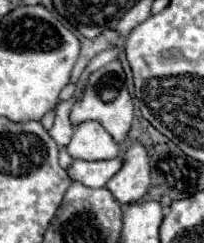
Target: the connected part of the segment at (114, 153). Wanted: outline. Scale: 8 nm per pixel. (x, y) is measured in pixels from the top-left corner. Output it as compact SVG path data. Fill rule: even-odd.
M99 122L77 124L67 150L77 160L111 160L119 156L119 144Z

